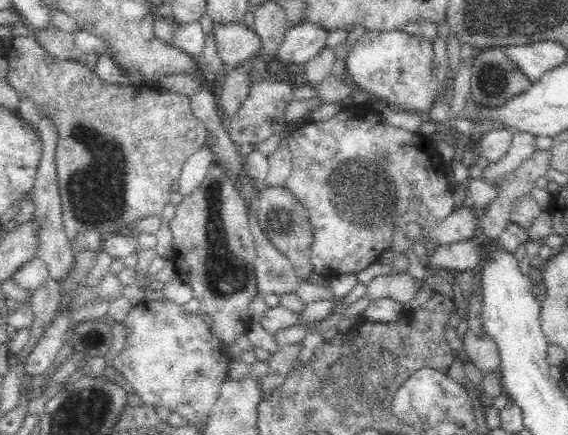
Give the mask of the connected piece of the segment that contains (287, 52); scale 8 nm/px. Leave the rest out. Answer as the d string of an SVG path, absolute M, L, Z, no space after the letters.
M298 24L291 27L277 58L287 63L302 65L314 59L324 49L328 33L312 24Z

